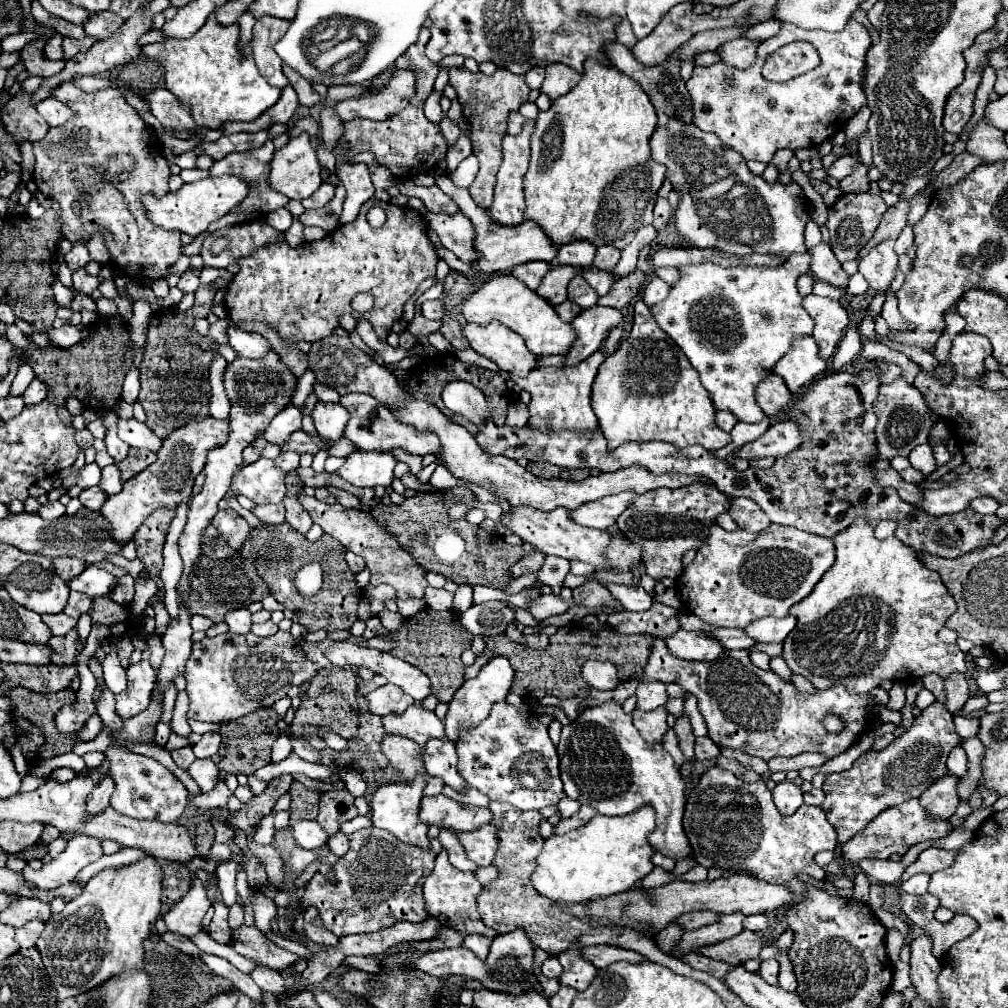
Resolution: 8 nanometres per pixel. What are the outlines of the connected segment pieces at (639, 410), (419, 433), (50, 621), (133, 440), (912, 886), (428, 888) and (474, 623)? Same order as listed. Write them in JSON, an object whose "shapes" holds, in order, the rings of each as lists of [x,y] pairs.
{"shapes":[[[[641,300],[635,304],[635,324],[629,338],[599,366],[591,406],[609,450],[625,442],[653,440],[663,440],[677,448],[701,444],[705,450],[719,450],[731,442],[731,436],[715,424],[715,406],[709,392],[701,386],[697,370],[689,364],[681,348],[657,326]]],[[[345,394],[339,398],[339,404],[349,412],[349,422],[345,426],[345,438],[349,438],[357,448],[361,450],[393,450],[393,448],[403,448],[411,454],[439,454],[441,452],[441,442],[439,438],[435,438],[435,434],[427,432],[427,430],[417,430],[411,424],[403,424],[397,418],[393,418],[393,414],[381,406],[381,402],[377,402],[373,396],[369,394]]],[[[63,612],[53,614],[53,616],[43,614],[43,616],[41,616],[41,620],[49,626],[51,636],[63,636],[63,634],[67,634],[71,628],[75,628],[75,626],[77,626],[77,620],[75,620],[75,618],[71,618],[71,616],[67,616],[67,614],[63,614]]],[[[119,418],[117,432],[119,432],[119,438],[133,448],[147,448],[151,452],[159,452],[159,448],[163,446],[163,440],[153,430],[149,430],[147,424],[137,422],[135,418],[131,420]]],[[[915,874],[907,882],[901,884],[901,890],[907,892],[907,894],[925,894],[927,892],[927,884],[929,884],[929,876],[927,874]]],[[[445,850],[435,860],[433,874],[423,884],[423,896],[425,896],[425,908],[431,918],[437,918],[441,924],[446,924],[460,933],[478,933],[488,938],[494,938],[497,932],[483,924],[479,912],[477,912],[477,894],[481,892],[481,884],[475,880],[473,872],[461,872],[449,864],[445,858]]],[[[503,602],[477,604],[461,614],[461,624],[471,634],[483,634],[483,636],[503,634],[507,624],[513,620],[515,620],[515,612],[507,608]]]]}

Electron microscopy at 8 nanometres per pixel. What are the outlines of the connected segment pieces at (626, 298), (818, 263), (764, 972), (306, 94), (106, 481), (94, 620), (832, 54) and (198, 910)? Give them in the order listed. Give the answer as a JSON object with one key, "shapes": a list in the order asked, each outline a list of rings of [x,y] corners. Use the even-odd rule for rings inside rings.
{"shapes":[[[[635,270],[633,274],[617,280],[613,284],[613,290],[597,300],[597,306],[613,306],[613,308],[621,310],[639,294],[643,282],[645,282],[645,274],[641,270]]],[[[819,244],[817,248],[813,248],[809,252],[813,256],[811,272],[817,280],[823,280],[823,282],[827,282],[831,286],[837,286],[837,288],[847,288],[849,276],[841,268],[841,262],[837,262],[829,244]]],[[[775,958],[761,962],[759,974],[761,974],[761,978],[763,978],[767,984],[777,986],[777,972],[779,972],[779,964],[777,964],[777,960],[775,960]]],[[[283,64],[283,72],[285,76],[289,78],[291,86],[295,88],[297,92],[297,98],[299,98],[299,104],[303,106],[315,106],[321,101],[321,96],[315,92],[313,84],[309,80],[301,77],[296,71],[289,70],[289,66]]],[[[115,464],[111,466],[105,466],[103,468],[103,476],[101,476],[101,482],[99,482],[99,488],[105,492],[105,494],[117,494],[121,490],[121,474],[119,474],[119,468]]],[[[95,596],[91,600],[93,600],[93,606],[89,610],[91,624],[113,626],[117,622],[125,622],[127,620],[127,614],[125,614],[123,606],[115,604],[109,596]]],[[[849,20],[849,26],[841,32],[823,32],[823,30],[801,30],[793,24],[783,24],[781,32],[765,42],[761,42],[757,50],[757,60],[753,66],[745,70],[729,68],[727,64],[719,62],[713,66],[695,66],[693,76],[687,80],[687,90],[693,98],[693,124],[705,132],[713,132],[721,138],[721,142],[733,150],[737,150],[745,160],[759,160],[769,164],[773,154],[781,148],[797,150],[797,148],[813,148],[821,142],[829,140],[833,134],[845,128],[847,120],[853,118],[861,106],[865,106],[865,92],[861,90],[861,70],[865,68],[865,54],[871,48],[871,38],[865,26],[861,26],[855,20]],[[805,40],[811,42],[821,58],[821,64],[813,68],[811,72],[805,72],[789,82],[777,84],[767,82],[761,76],[761,66],[769,54],[779,50],[781,46]]],[[[193,874],[189,894],[185,894],[177,904],[173,904],[163,918],[171,932],[177,932],[183,936],[195,936],[197,932],[201,932],[199,924],[201,924],[205,912],[209,910],[209,906],[211,906],[211,902],[207,900],[207,892],[205,892],[201,880],[195,878],[195,874]]]]}

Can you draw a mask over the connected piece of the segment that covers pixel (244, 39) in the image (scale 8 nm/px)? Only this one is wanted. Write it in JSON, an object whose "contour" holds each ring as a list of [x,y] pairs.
{"contour":[[[245,12],[245,14],[239,18],[237,24],[239,24],[239,36],[241,36],[239,46],[243,48],[243,46],[247,46],[247,44],[251,42],[251,30],[253,30],[253,26],[255,26],[255,18]]]}

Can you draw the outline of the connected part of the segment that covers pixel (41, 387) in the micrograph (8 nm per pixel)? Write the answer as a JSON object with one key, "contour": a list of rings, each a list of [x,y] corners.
{"contour":[[[35,378],[35,380],[29,384],[29,388],[25,390],[23,400],[25,400],[25,404],[31,406],[31,404],[39,404],[39,402],[43,402],[45,396],[47,396],[47,386],[45,386],[39,378]]]}

